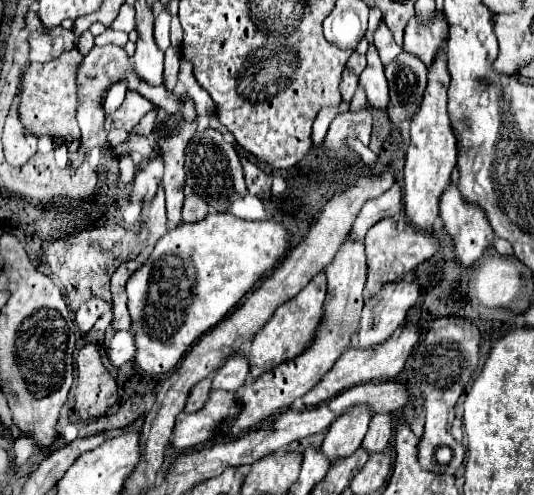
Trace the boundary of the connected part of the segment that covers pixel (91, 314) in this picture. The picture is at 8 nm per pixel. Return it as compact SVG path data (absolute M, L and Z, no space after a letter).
M90 299L86 301L78 311L76 311L76 323L80 327L82 333L88 333L94 323L104 315L104 313L110 313L112 311L112 305L102 301L102 299Z

